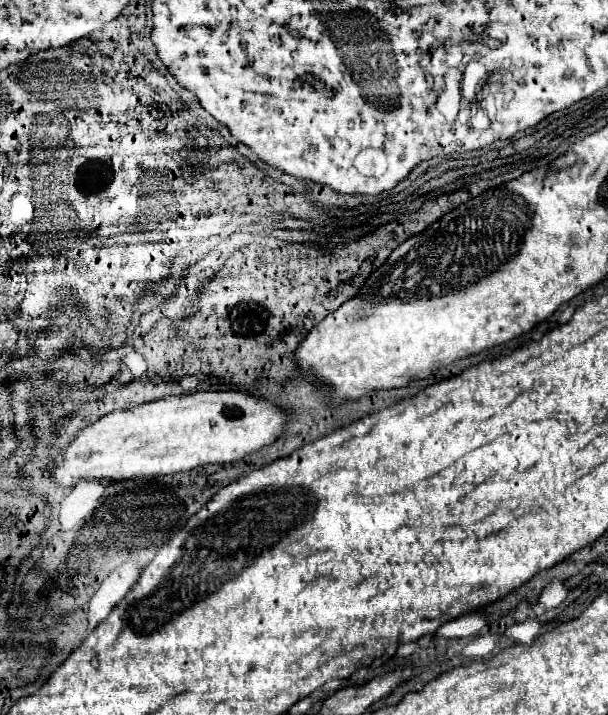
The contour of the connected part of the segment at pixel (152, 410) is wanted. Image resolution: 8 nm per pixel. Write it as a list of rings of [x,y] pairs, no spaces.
[[[242,391],[172,395],[134,409],[112,411],[84,425],[46,471],[58,485],[70,487],[82,479],[130,481],[190,471],[208,463],[232,463],[274,443],[282,435],[284,421],[286,415],[278,407]]]

